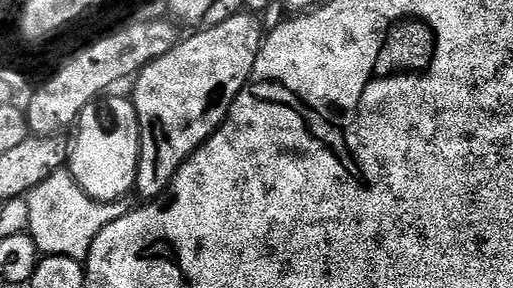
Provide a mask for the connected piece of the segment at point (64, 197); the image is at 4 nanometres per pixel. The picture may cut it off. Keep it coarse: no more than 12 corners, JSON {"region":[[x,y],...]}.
{"region":[[68,169],[25,198],[42,255],[83,260],[126,212],[97,202]]}

